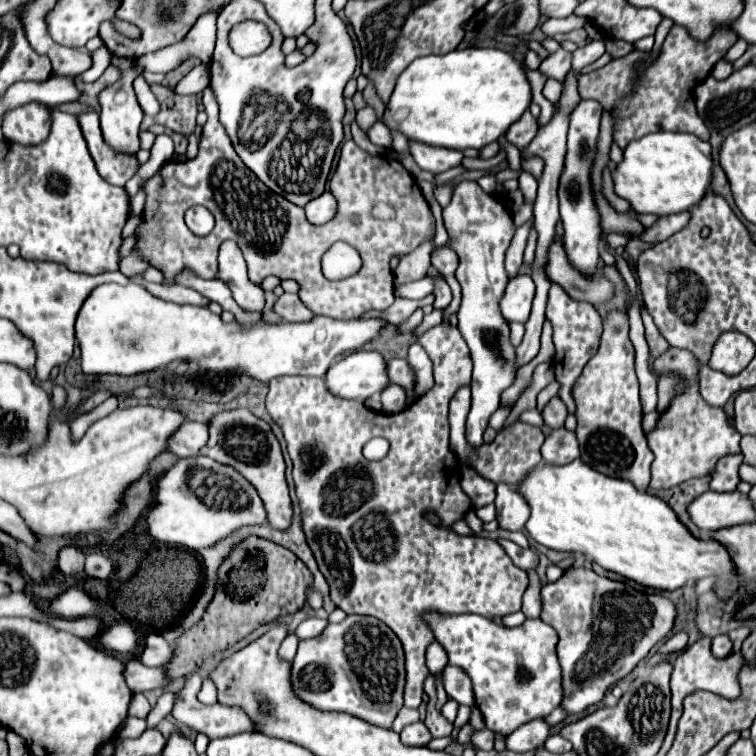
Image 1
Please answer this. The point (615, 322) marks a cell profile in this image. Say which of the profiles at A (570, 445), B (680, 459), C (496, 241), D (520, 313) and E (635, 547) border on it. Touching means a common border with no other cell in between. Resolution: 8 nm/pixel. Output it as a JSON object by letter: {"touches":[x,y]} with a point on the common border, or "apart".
{"A":{"touches":[578,444]},"B":{"touches":[652,461]},"C":"apart","D":"apart","E":{"touches":[612,476]}}

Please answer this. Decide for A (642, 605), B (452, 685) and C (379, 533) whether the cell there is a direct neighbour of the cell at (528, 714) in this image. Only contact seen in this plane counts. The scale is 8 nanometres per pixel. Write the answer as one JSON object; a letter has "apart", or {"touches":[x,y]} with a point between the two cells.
{"A":{"touches":[557,656]},"B":{"touches":[469,679]},"C":{"touches":[450,614]}}

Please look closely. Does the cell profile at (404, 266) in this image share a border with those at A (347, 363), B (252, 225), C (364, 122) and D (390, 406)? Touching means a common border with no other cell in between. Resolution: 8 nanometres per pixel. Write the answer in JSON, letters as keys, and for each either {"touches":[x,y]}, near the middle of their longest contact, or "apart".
{"A":"apart","B":{"touches":[415,248]},"C":"apart","D":"apart"}

